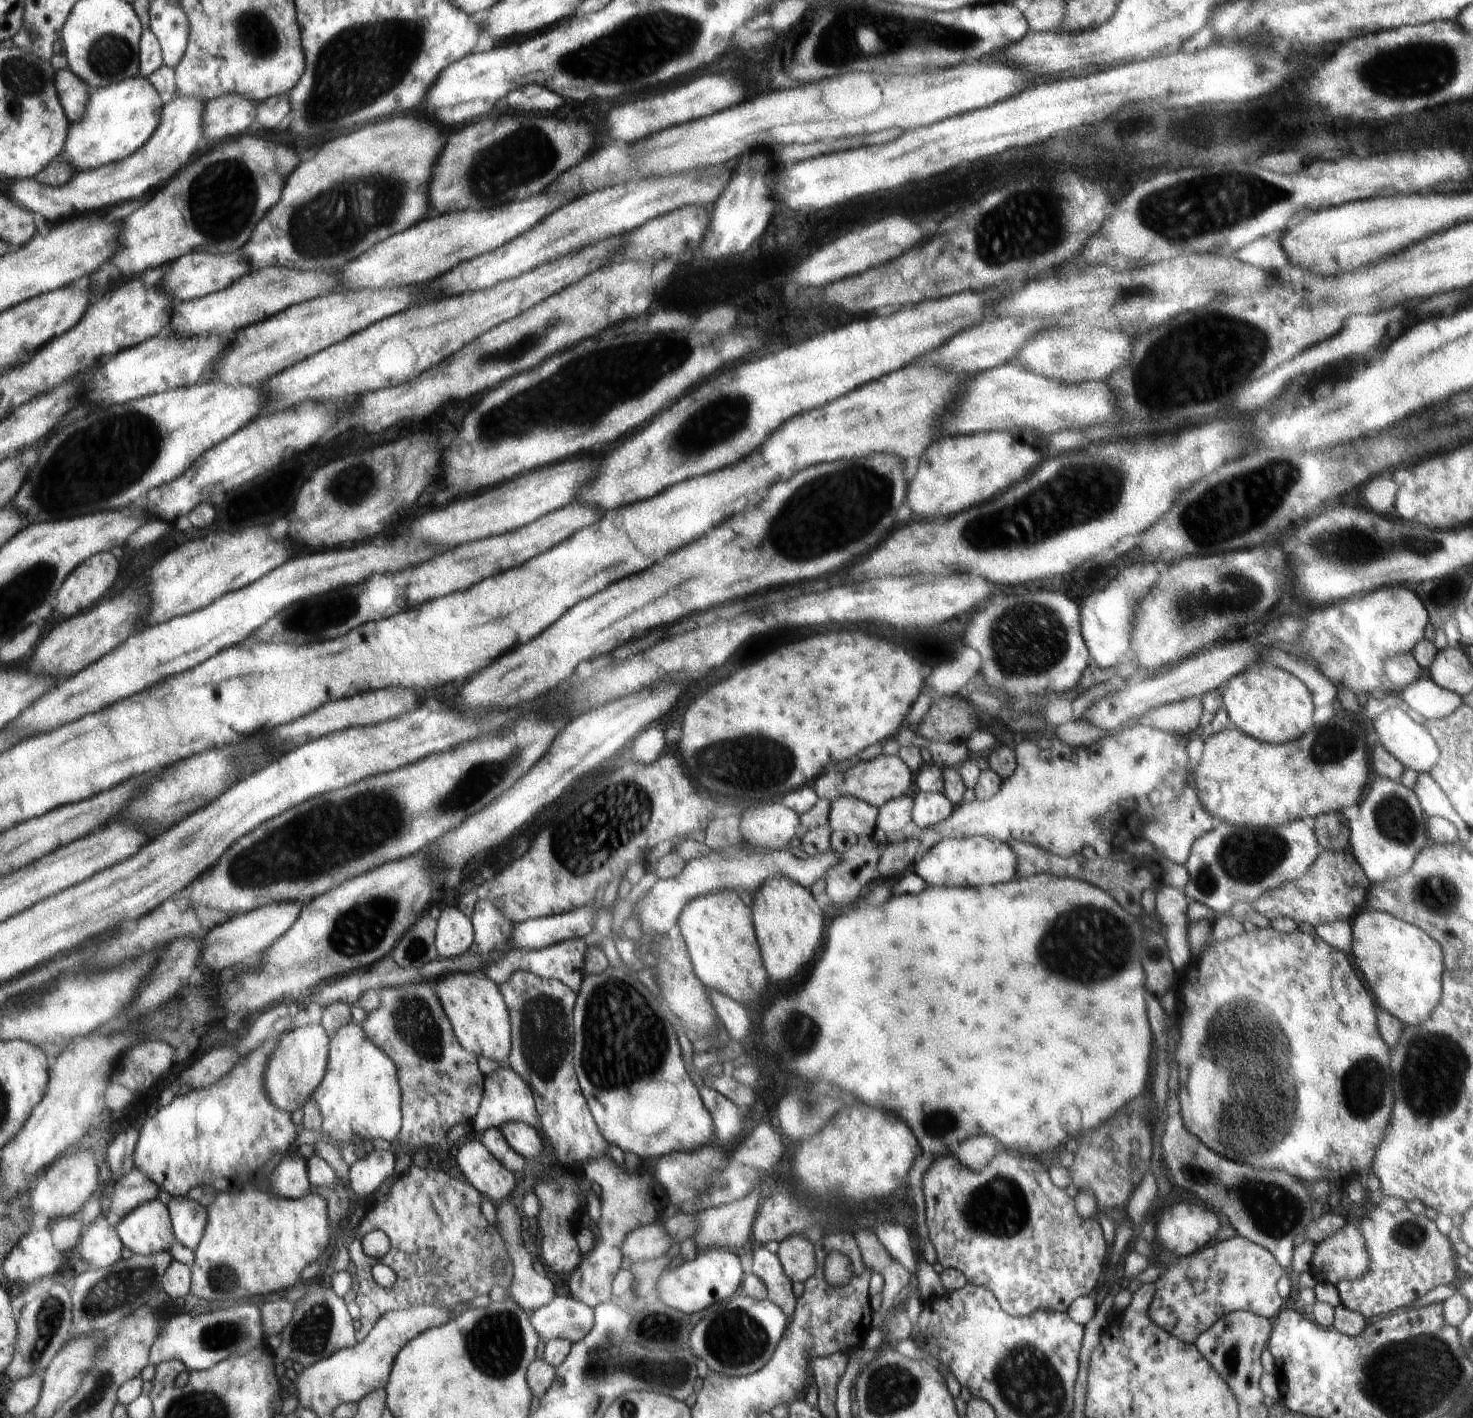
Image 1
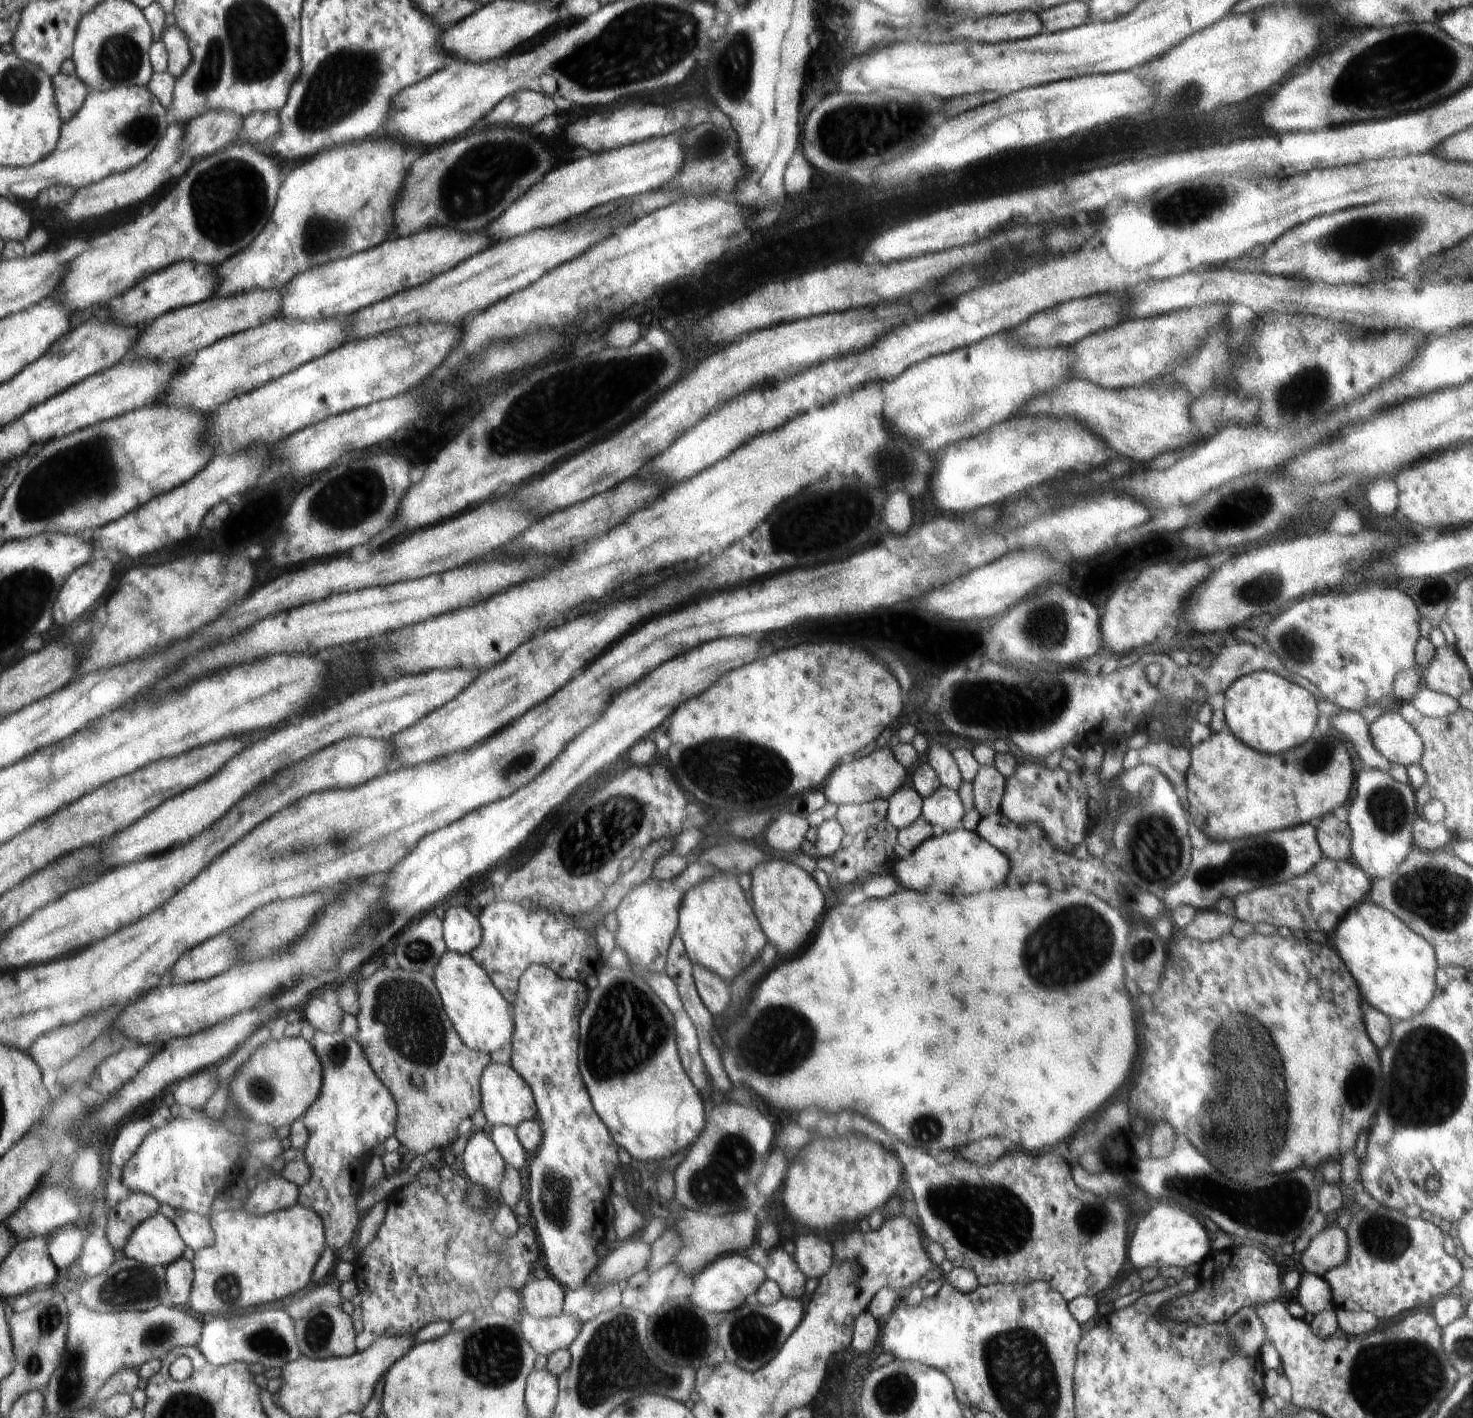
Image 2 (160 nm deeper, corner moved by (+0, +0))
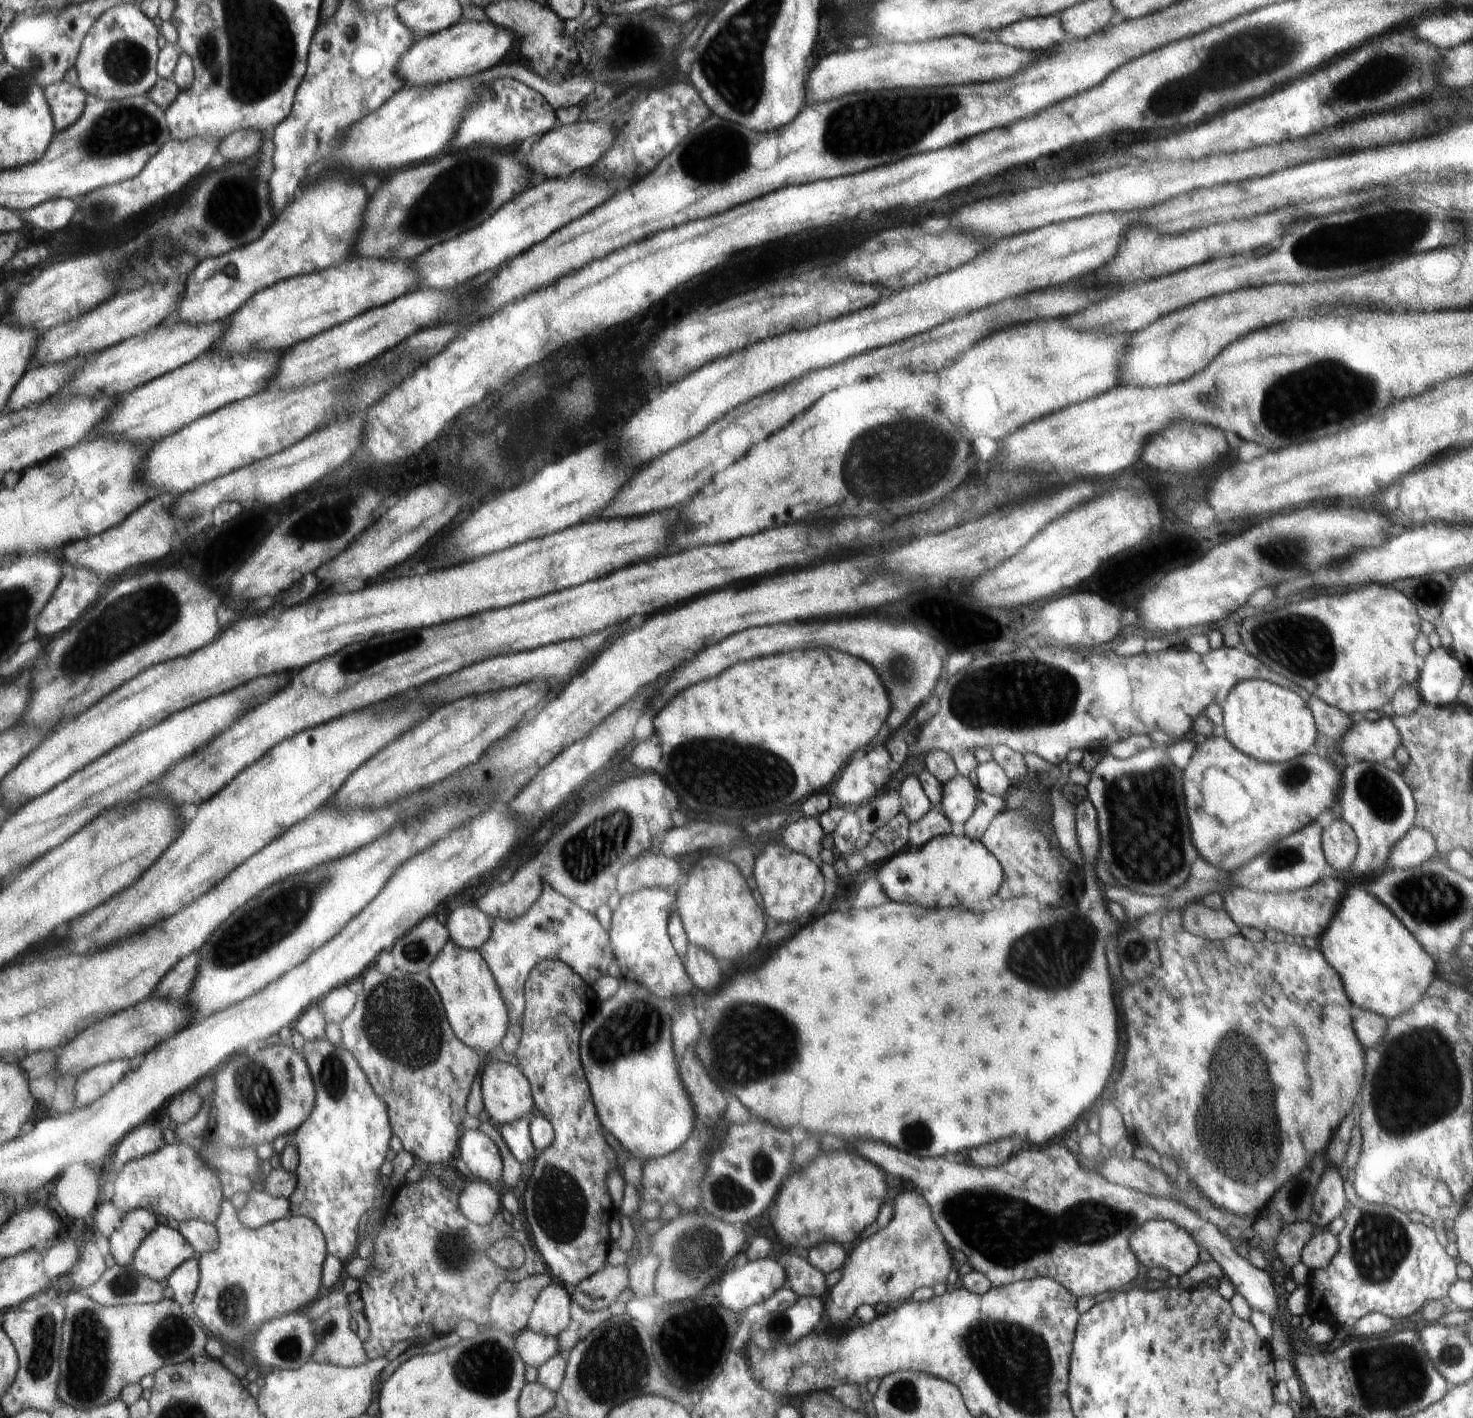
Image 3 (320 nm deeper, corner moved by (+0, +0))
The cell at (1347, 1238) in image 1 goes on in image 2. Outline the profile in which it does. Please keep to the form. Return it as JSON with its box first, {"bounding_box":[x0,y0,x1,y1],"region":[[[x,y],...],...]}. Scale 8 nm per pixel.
{"bounding_box":[1302,1226,1348,1277],"region":[[[1328,1226],[1308,1243],[1302,1253],[1302,1266],[1306,1272],[1323,1277],[1329,1270],[1347,1262],[1348,1252],[1344,1230]]]}

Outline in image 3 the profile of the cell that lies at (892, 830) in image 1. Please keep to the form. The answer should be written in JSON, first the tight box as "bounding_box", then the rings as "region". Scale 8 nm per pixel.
{"bounding_box":[896,776,932,823],"region":[[[906,776],[901,784],[896,785],[898,798],[900,798],[900,812],[914,823],[932,810],[930,802],[918,782],[916,776]]]}

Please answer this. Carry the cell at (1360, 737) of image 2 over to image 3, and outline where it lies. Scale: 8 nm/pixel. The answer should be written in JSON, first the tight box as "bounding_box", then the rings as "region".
{"bounding_box":[1306,695,1354,745],"region":[[[1310,695],[1306,704],[1308,704],[1310,712],[1312,712],[1312,717],[1319,734],[1326,736],[1326,738],[1332,738],[1336,742],[1336,745],[1340,742],[1342,734],[1348,728],[1352,728],[1352,724],[1354,724],[1350,714],[1345,714],[1338,710],[1338,708],[1325,704],[1320,698],[1316,698],[1316,696]]]}

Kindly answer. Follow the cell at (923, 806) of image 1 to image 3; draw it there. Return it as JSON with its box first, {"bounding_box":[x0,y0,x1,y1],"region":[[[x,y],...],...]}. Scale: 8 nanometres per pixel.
{"bounding_box":[938,775,978,833],"region":[[[956,775],[942,786],[942,802],[938,808],[950,820],[955,833],[961,833],[964,822],[974,814],[978,788],[968,777]]]}

